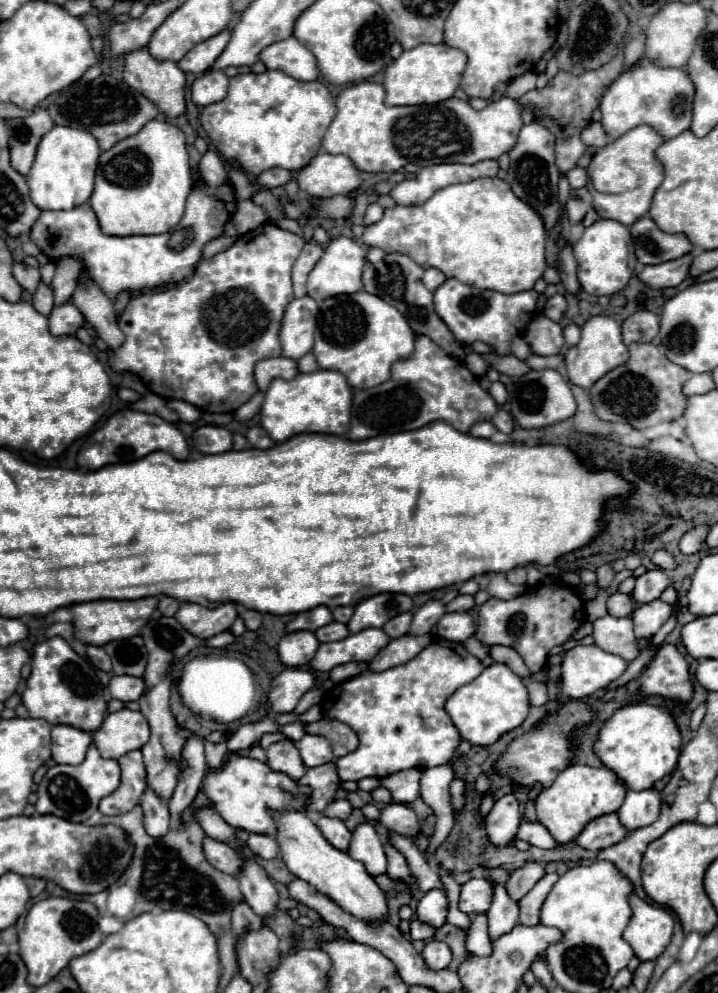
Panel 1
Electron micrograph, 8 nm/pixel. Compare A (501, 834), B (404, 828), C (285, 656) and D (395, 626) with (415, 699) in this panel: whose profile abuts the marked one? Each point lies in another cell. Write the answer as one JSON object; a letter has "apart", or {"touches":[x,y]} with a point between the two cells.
{"A":"apart","B":"apart","C":"apart","D":"apart"}

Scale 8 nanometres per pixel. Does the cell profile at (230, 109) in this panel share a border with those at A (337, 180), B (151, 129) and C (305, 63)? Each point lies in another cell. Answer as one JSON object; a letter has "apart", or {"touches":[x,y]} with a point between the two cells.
{"A":{"touches":[308,162]},"B":"apart","C":{"touches":[292,77]}}

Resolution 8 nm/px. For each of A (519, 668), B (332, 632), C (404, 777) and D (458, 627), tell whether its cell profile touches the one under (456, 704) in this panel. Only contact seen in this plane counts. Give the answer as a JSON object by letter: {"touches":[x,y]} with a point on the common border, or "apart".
{"A":{"touches":[510,669]},"B":"apart","C":"apart","D":"apart"}

